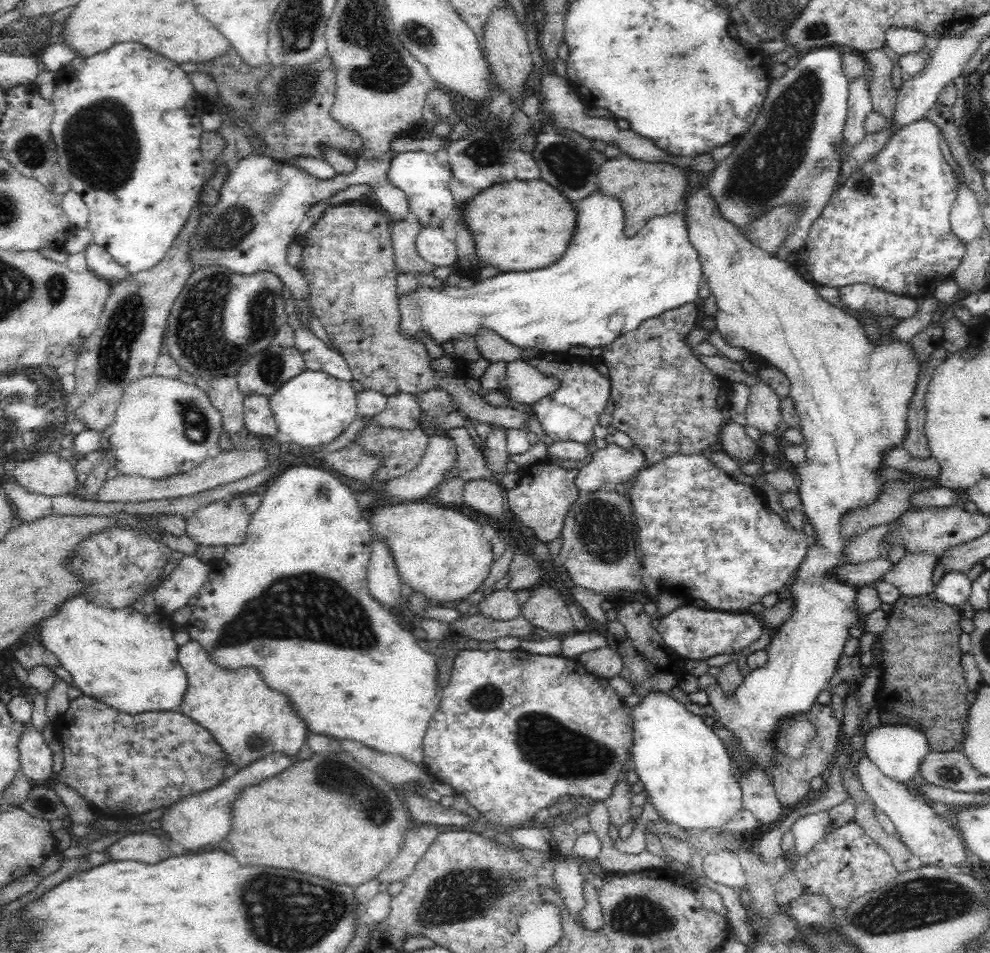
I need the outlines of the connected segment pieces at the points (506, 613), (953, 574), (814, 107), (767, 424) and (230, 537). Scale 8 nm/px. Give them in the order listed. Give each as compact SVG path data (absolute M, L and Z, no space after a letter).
M506 588L493 591L479 602L479 613L492 620L512 620L521 615L522 605L518 603L515 591Z
M959 570L944 572L939 582L934 585L934 592L938 600L953 607L958 607L970 596L971 581L964 572Z
M832 46L808 51L803 54L800 60L798 60L798 64L796 64L795 68L788 69L786 74L784 74L781 78L775 79L767 90L762 108L760 109L756 120L751 124L751 127L733 143L732 153L724 159L724 162L722 162L718 168L714 168L714 178L707 178L707 180L704 180L705 186L709 188L709 194L711 194L713 199L716 201L717 210L721 212L721 216L728 219L730 223L734 224L734 226L737 226L740 232L742 232L745 236L748 235L749 239L750 224L752 220L758 219L768 211L771 211L772 208L787 206L788 203L796 204L797 221L794 224L789 225L789 229L785 233L785 240L781 245L780 250L783 254L789 254L793 250L802 249L812 223L821 215L823 208L826 206L826 203L829 201L832 193L837 188L836 184L838 180L838 170L840 170L838 152L840 152L840 150L844 150L844 142L846 142L843 140L843 128L844 124L847 122L847 98L849 92L849 84L847 77L843 74L842 67L841 56L844 54L844 50L846 51L847 49Z
M756 380L750 386L750 397L746 408L747 424L760 431L760 436L775 434L784 423L781 400L766 383Z
M242 497L222 499L190 514L186 518L185 532L197 545L242 544L249 518Z

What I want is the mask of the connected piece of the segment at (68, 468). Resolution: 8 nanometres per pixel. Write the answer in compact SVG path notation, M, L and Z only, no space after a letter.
M49 450L47 453L40 452L32 459L17 459L14 460L14 463L13 472L9 477L18 481L18 484L23 486L28 492L53 497L72 494L78 486L74 462L66 461L55 450Z

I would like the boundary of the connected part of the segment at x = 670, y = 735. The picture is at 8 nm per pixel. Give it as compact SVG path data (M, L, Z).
M648 693L631 710L633 748L630 765L636 770L659 817L686 832L719 828L744 810L743 792L734 776L732 756L703 717L690 712L668 693Z

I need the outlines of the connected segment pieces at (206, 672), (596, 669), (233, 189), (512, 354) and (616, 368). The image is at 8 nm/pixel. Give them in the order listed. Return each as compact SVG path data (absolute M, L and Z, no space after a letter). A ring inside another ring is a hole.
M192 640L180 646L176 660L187 676L187 690L177 709L211 732L212 739L223 748L223 754L230 761L229 773L244 770L270 754L284 754L292 758L297 756L302 744L310 735L306 730L306 724L294 714L286 696L278 694L275 689L272 690L264 684L266 681L262 680L259 671L256 672L258 669L248 666L235 671L224 670L212 663L208 652L204 652L202 646Z
M608 646L590 650L590 652L583 652L575 660L583 664L584 668L587 668L587 671L593 675L607 679L618 676L624 664L623 657Z
M393 153L379 161L366 161L362 157L355 160L356 166L352 172L348 174L338 174L330 180L320 180L315 176L310 176L307 172L300 170L298 167L288 164L288 162L279 162L266 156L265 154L254 154L242 158L236 164L236 167L229 170L227 179L224 181L223 187L217 203L212 208L212 212L208 216L202 218L199 224L197 235L189 240L189 259L195 269L199 267L216 265L226 268L232 273L240 275L254 275L254 272L270 272L279 278L286 287L290 289L290 293L296 299L295 312L302 317L302 321L308 325L308 312L310 312L309 287L303 275L297 272L295 267L288 265L286 251L288 244L298 238L296 229L304 220L304 215L312 204L326 200L330 194L344 190L352 184L368 184L372 186L371 194L380 201L380 204L390 213L393 214L395 221L409 219L411 212L408 204L408 197L402 190L396 188L392 183L388 183L386 179L386 170L390 166L390 160Z
M482 330L476 336L476 348L479 350L480 358L486 359L489 364L504 362L506 364L522 360L526 356L538 356L534 349L518 349L518 347L508 343L494 332Z
M694 303L681 305L660 316L644 320L636 330L625 333L614 343L603 347L602 362L608 367L611 380L610 397L616 403L611 425L618 431L625 432L633 441L636 448L644 453L644 467L663 461L665 457L676 453L692 456L696 453L713 451L720 448L719 436L727 421L724 400L728 400L730 392L720 392L722 382L696 360L690 352L690 345L684 342L684 336L690 330L695 330L698 320L698 308Z

